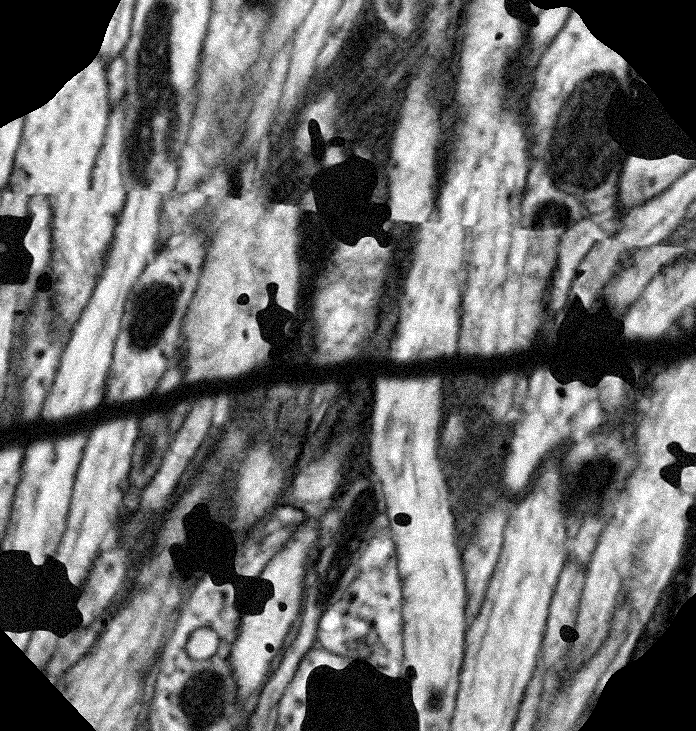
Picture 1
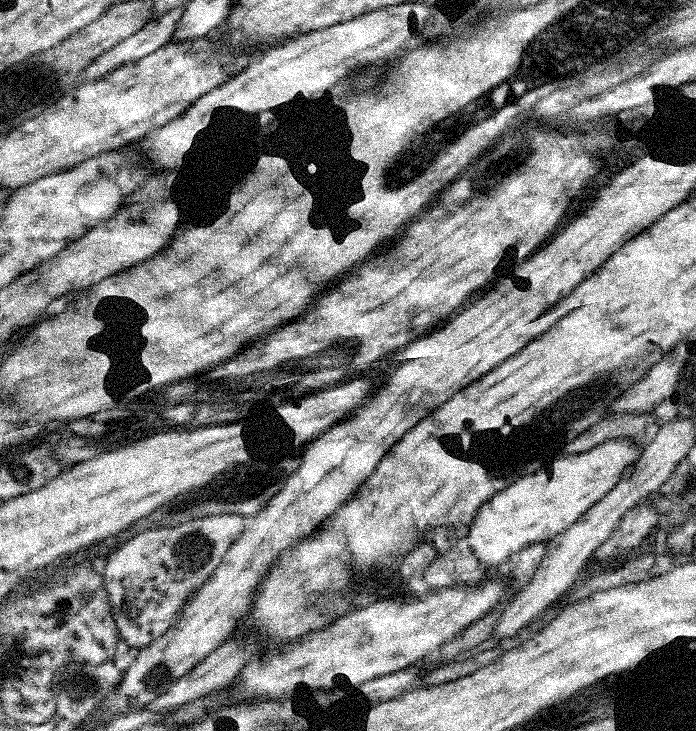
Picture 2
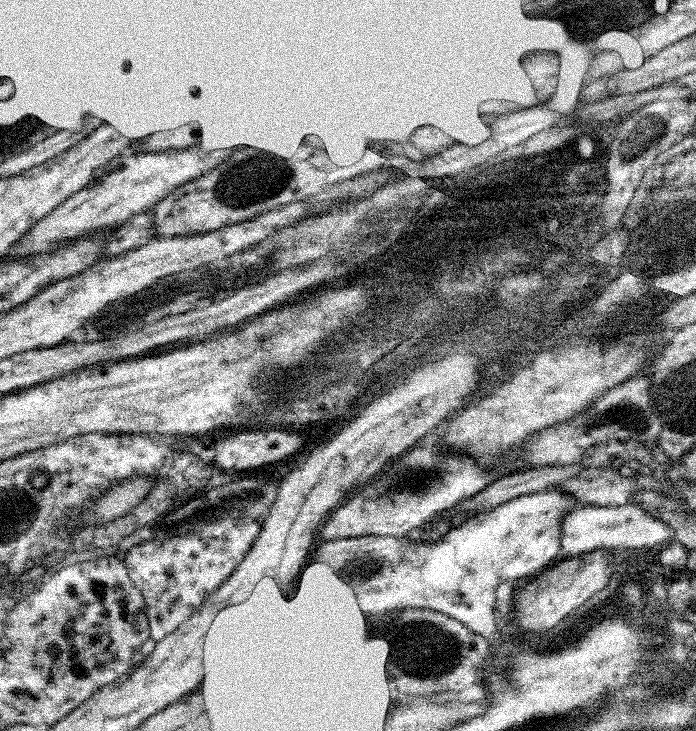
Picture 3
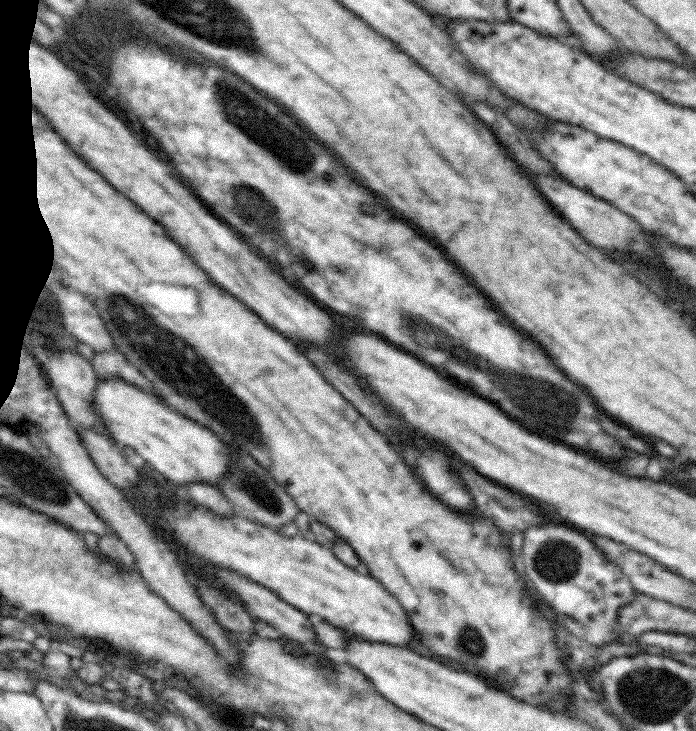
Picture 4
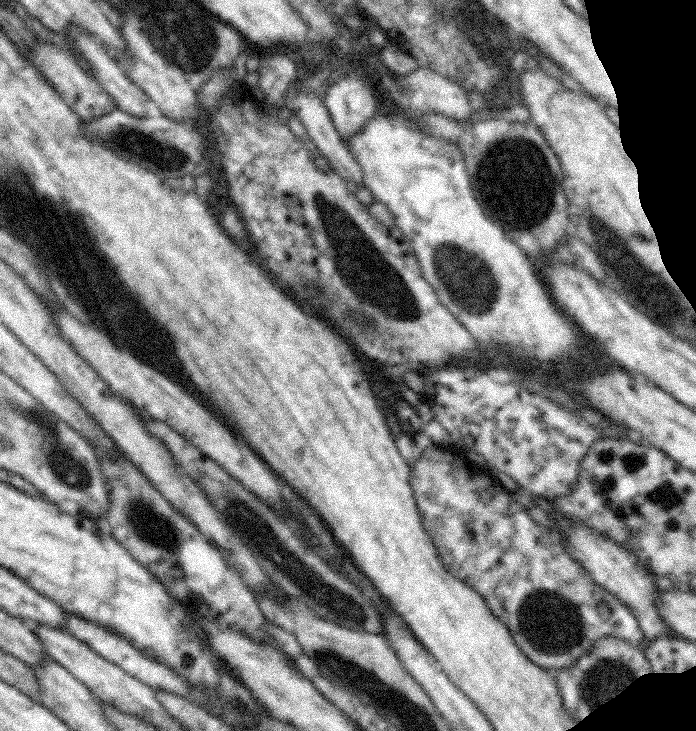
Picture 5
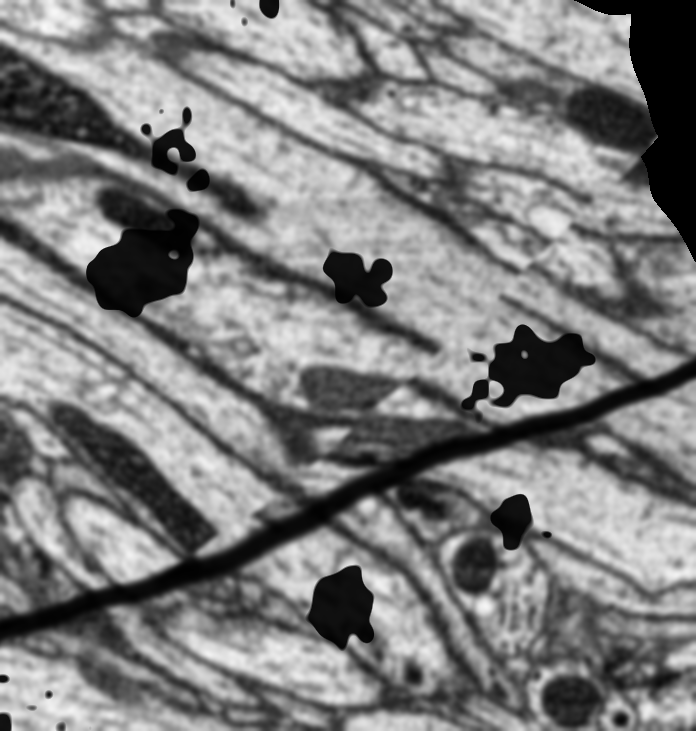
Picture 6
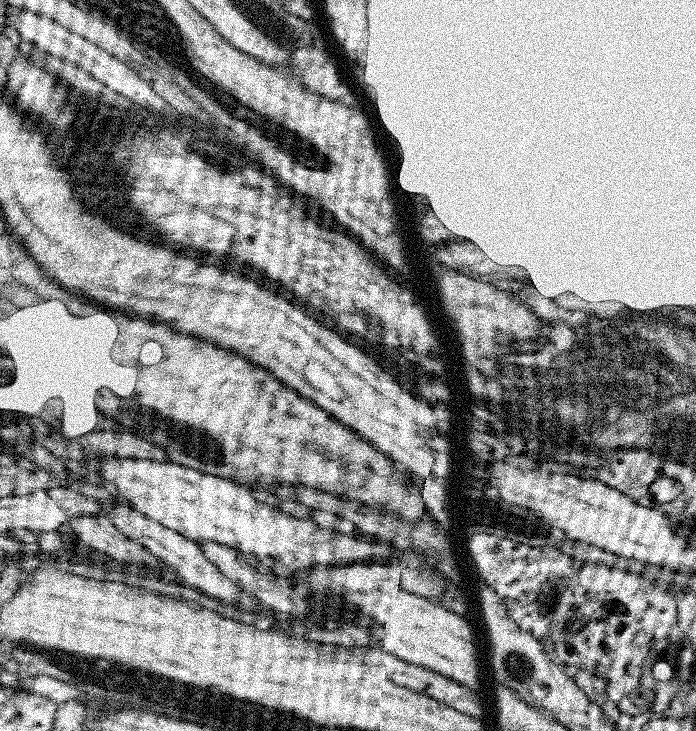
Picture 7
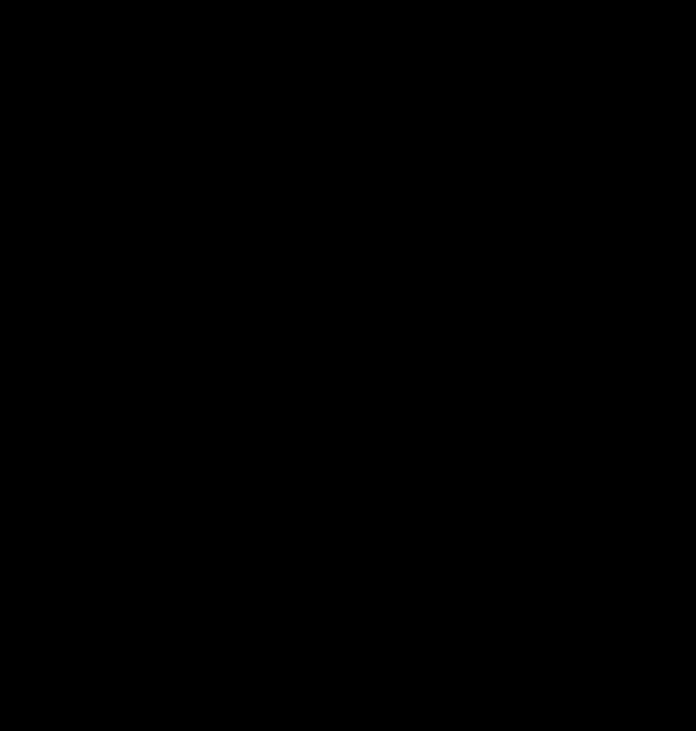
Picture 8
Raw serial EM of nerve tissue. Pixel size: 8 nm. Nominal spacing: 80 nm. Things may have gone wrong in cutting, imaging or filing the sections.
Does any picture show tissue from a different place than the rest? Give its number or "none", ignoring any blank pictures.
none

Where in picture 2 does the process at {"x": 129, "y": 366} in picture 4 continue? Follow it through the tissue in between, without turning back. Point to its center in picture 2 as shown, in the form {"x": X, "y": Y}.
{"x": 643, "y": 428}

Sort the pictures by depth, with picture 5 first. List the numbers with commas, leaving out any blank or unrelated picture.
5, 3, 1, 7, 2, 6, 4

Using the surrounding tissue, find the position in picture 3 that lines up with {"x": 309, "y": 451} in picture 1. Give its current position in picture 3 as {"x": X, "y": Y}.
{"x": 246, "y": 421}

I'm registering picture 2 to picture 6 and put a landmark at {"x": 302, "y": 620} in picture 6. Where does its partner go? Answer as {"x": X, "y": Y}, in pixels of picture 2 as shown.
{"x": 396, "y": 582}

